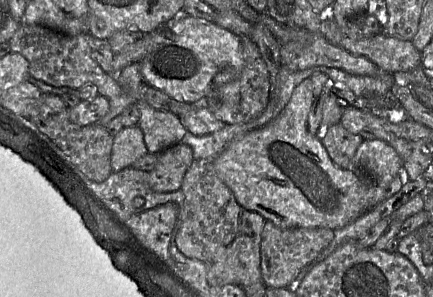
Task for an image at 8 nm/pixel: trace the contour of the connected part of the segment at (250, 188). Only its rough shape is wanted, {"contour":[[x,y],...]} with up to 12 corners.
{"contour":[[313,83],[213,159],[245,209],[342,228],[392,197],[308,131]]}

